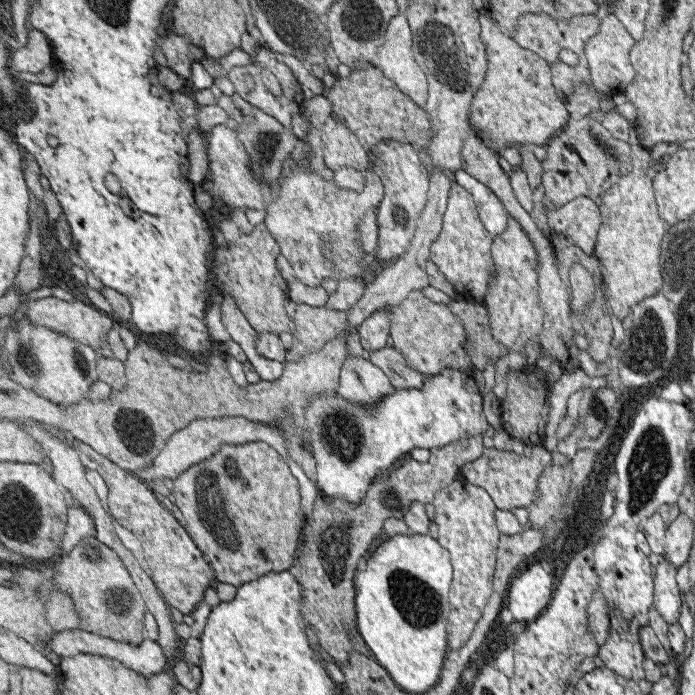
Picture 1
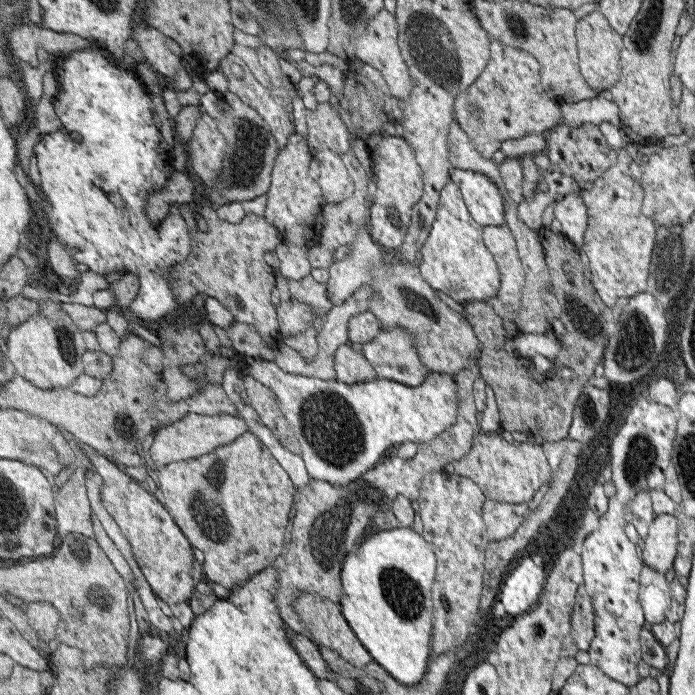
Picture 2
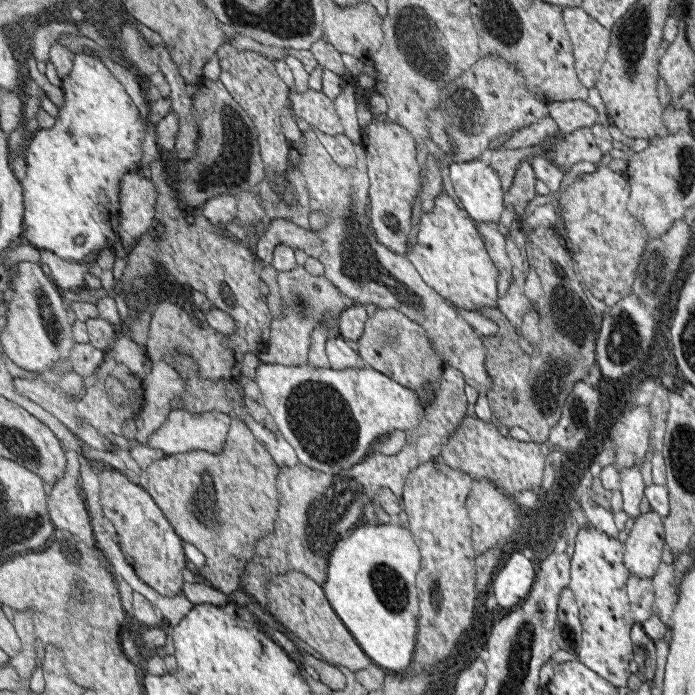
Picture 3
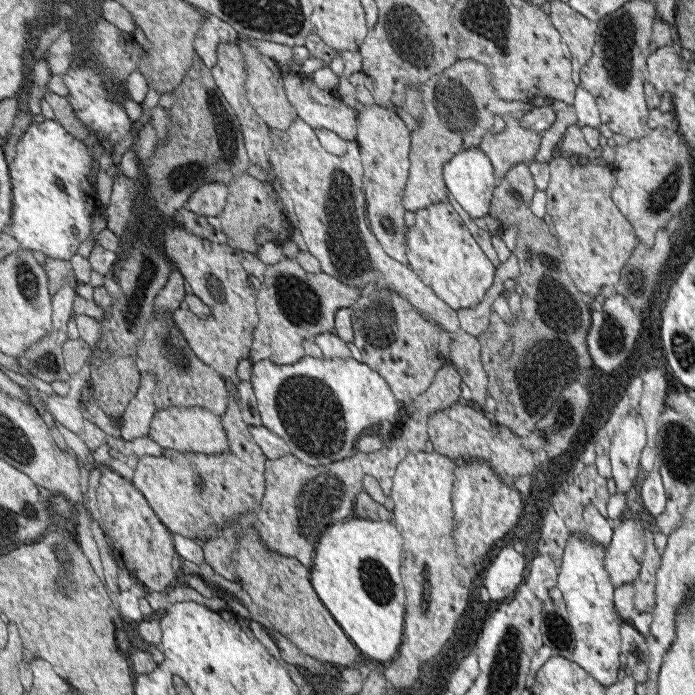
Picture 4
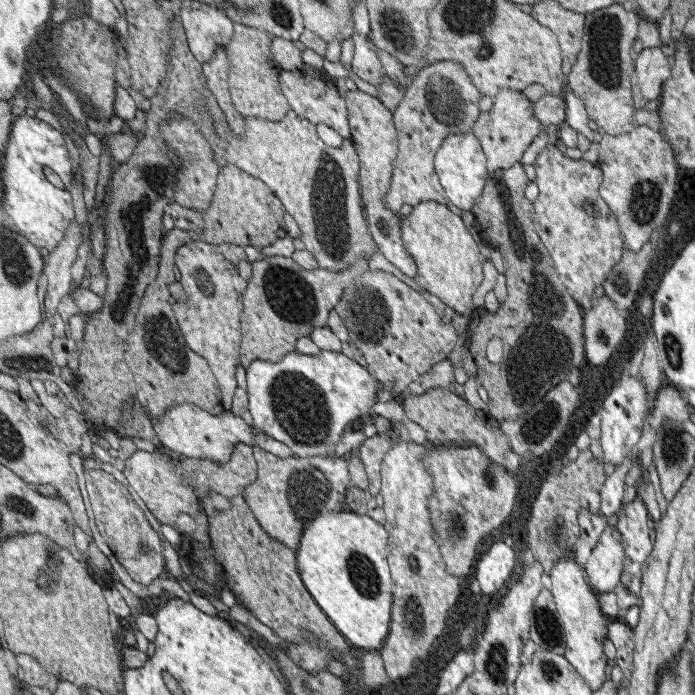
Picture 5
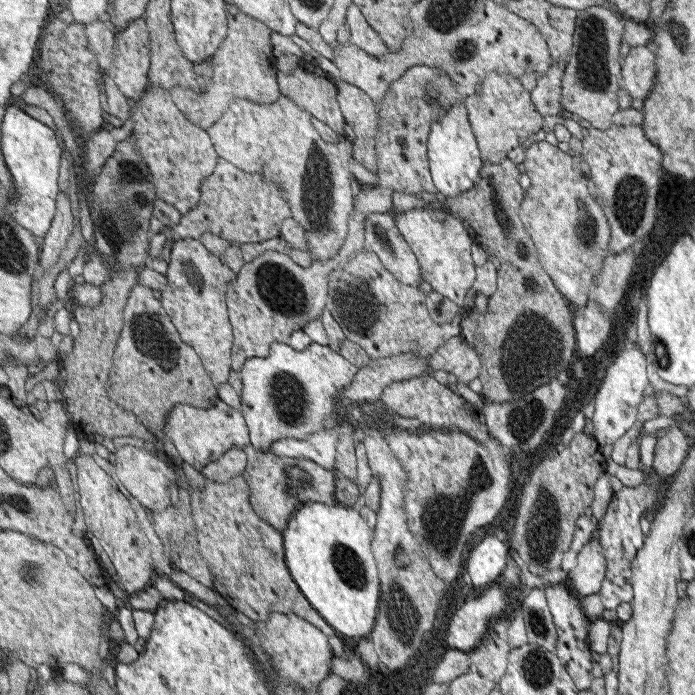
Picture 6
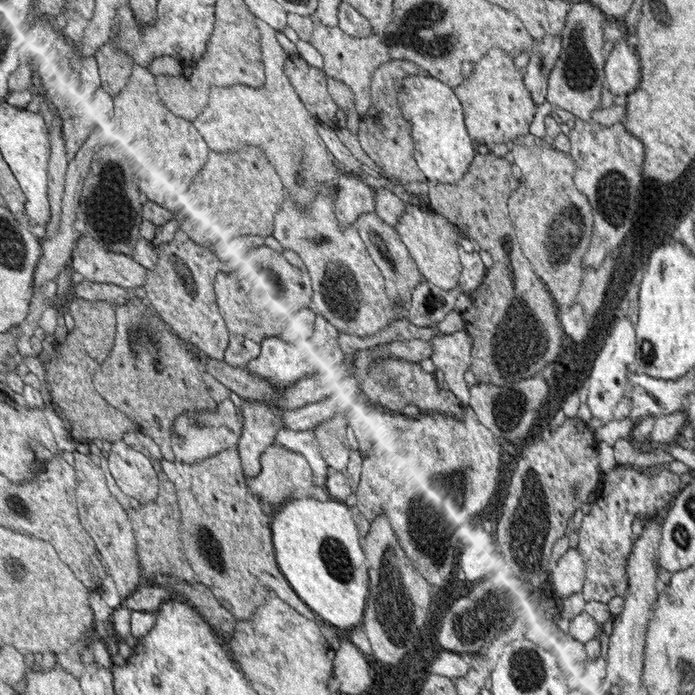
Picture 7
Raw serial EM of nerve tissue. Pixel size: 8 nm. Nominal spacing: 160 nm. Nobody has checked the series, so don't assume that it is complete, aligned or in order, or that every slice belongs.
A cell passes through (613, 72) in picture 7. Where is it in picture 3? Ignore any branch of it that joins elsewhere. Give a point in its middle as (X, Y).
(676, 64)

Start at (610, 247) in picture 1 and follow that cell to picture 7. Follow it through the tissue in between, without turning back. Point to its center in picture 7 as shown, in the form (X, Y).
(554, 222)

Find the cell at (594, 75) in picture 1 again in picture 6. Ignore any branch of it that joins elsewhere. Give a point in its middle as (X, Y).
(557, 25)

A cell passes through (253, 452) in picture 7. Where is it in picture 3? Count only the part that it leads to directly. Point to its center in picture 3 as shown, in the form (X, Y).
(332, 417)

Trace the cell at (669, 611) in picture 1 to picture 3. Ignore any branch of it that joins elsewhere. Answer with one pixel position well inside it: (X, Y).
(640, 592)

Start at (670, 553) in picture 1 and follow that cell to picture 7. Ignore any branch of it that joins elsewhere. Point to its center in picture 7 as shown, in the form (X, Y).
(568, 577)

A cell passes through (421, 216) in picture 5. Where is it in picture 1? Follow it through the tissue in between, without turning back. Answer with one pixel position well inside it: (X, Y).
(463, 252)

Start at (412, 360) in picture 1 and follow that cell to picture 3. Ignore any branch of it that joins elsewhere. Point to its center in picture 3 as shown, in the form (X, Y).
(388, 281)

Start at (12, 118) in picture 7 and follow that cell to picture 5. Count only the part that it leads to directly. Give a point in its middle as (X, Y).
(34, 207)

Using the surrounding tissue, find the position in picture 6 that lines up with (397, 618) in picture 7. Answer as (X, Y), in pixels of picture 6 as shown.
(395, 615)

